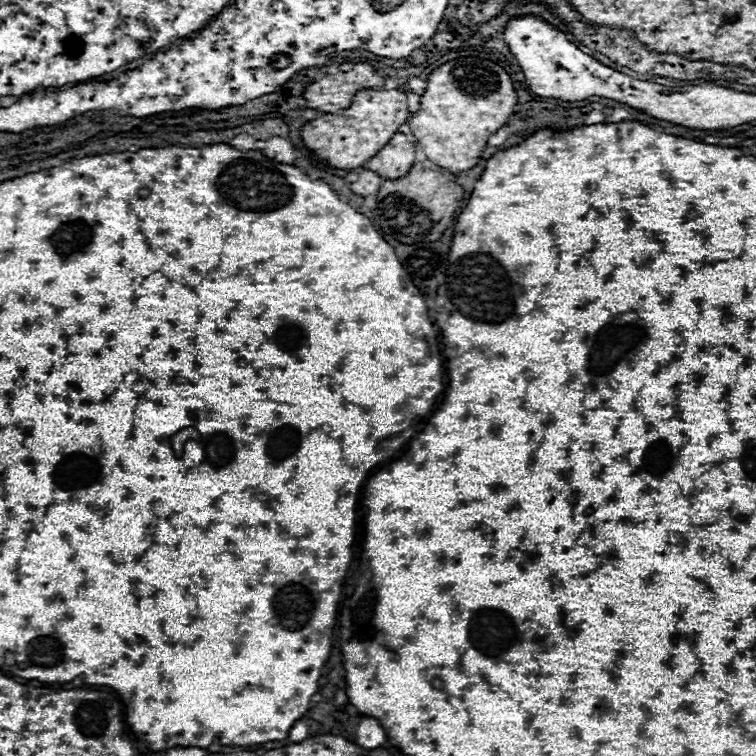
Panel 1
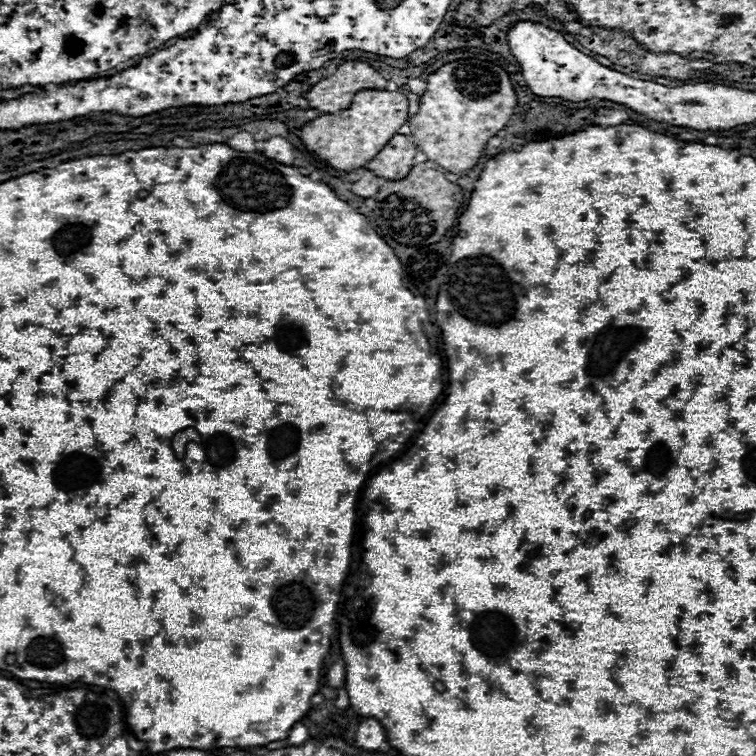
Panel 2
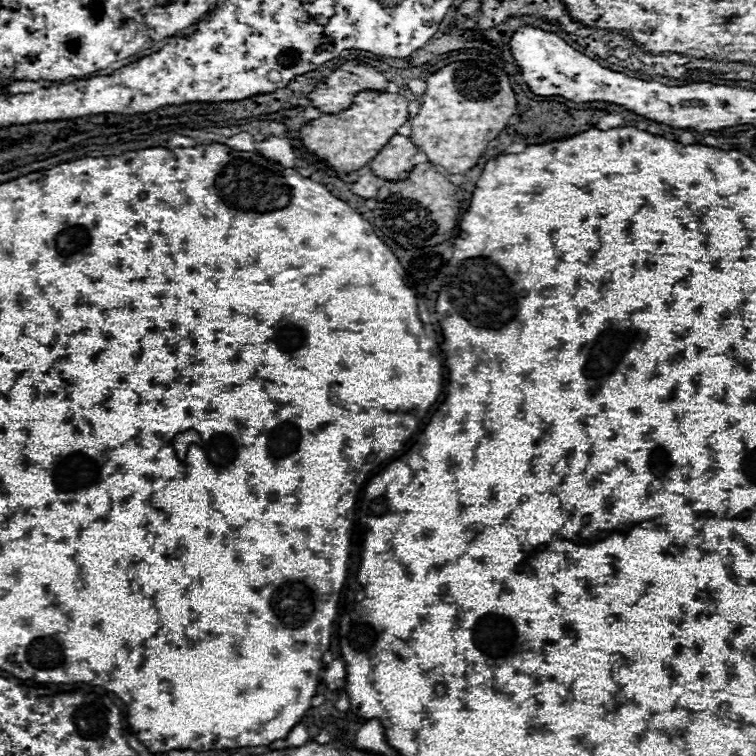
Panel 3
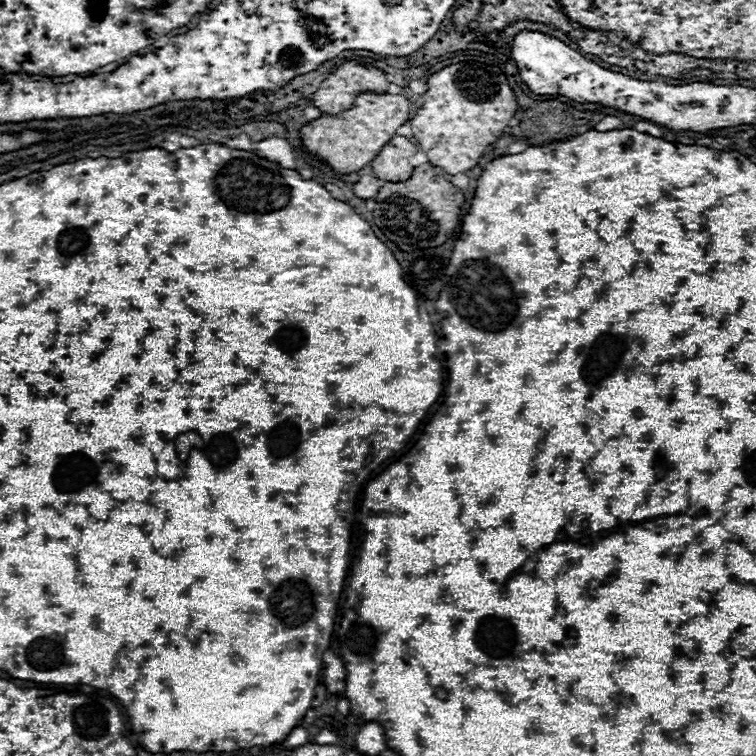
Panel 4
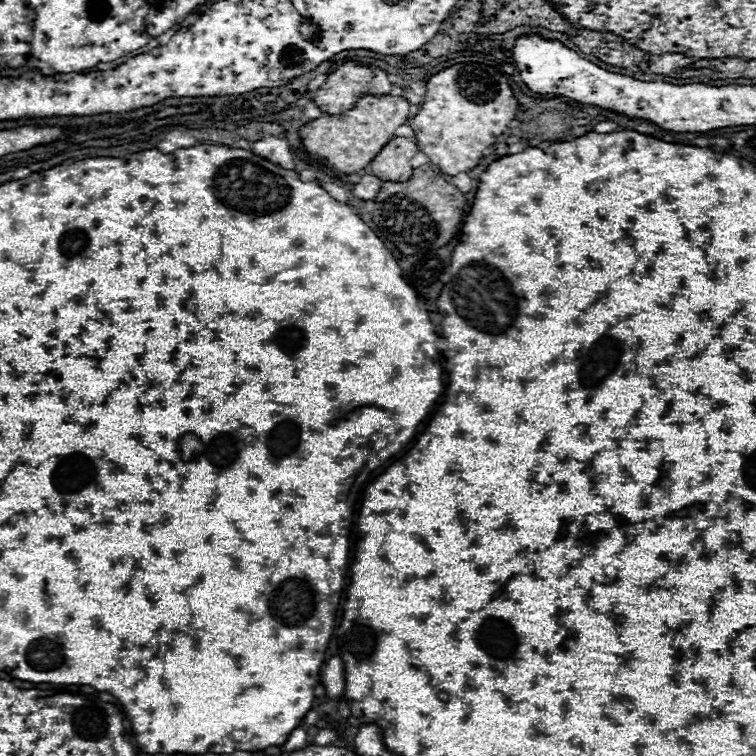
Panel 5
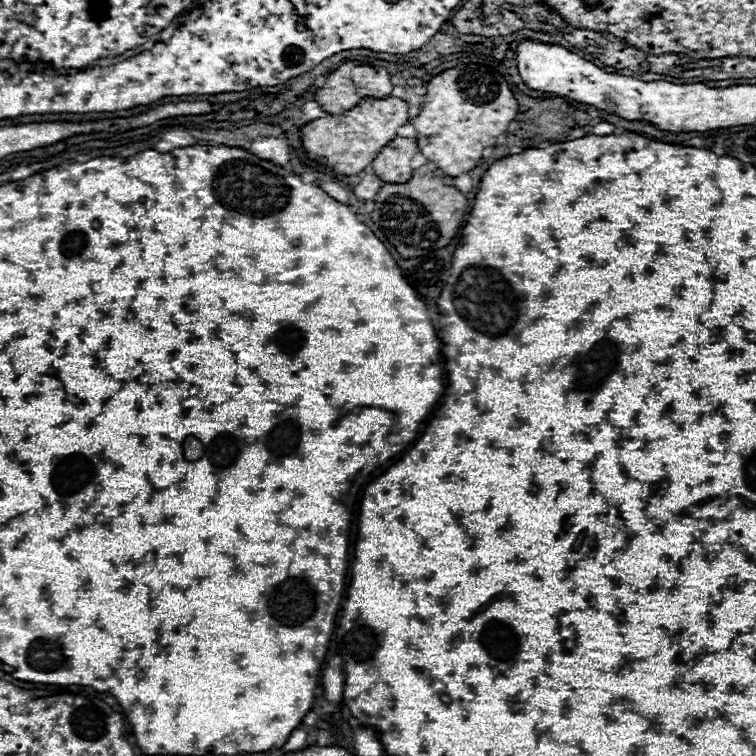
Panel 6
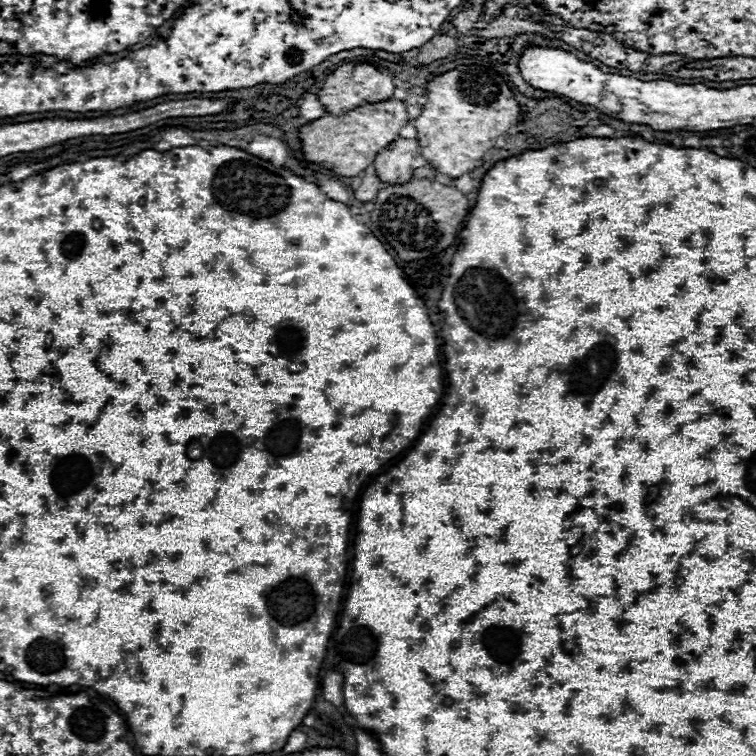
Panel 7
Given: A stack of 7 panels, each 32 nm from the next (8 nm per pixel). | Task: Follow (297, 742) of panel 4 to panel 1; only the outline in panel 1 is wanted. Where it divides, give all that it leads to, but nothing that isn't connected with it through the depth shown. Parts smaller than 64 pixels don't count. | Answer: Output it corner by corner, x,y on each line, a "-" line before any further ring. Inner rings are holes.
298,720
298,722
290,728
288,740
290,740
290,742
298,742
298,740
304,740
306,736
308,736
308,726
306,726
302,720

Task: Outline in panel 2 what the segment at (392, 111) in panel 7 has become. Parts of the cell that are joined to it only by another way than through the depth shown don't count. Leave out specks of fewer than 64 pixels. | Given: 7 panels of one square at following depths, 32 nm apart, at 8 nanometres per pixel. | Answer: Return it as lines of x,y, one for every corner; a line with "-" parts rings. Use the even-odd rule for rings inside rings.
362,90
354,96
350,108
338,114
322,114
302,126
300,138
308,150
318,154
336,170
356,170
362,168
386,142
398,132
398,128
410,118
408,100
402,92
388,90

